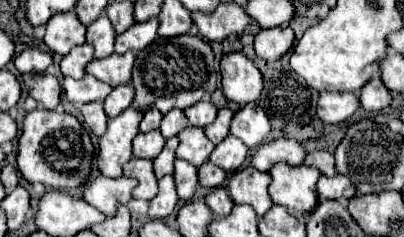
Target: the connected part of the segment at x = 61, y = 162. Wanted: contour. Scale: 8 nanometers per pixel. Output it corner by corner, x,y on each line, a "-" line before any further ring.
35,109
27,113
23,121
17,167
29,183
43,183
53,189
75,189
87,183
87,177
91,173
93,153
95,147
91,143
89,131
73,115

